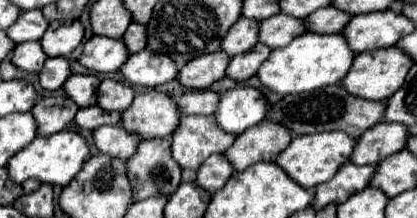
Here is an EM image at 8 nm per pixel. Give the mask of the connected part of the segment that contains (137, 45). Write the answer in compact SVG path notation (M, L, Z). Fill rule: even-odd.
M132 22L132 24L128 26L126 34L124 34L124 42L126 42L126 46L128 46L128 50L130 50L132 54L144 50L144 48L148 46L148 42L146 42L146 26Z

